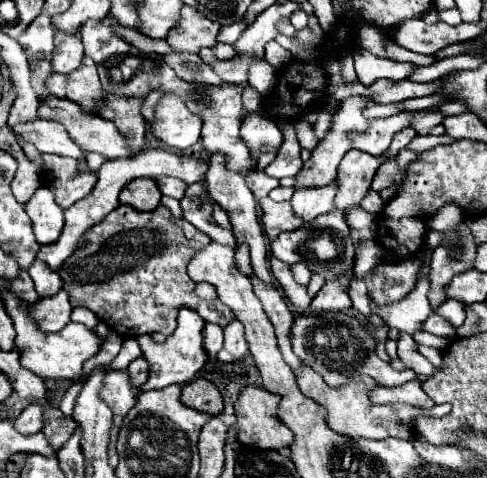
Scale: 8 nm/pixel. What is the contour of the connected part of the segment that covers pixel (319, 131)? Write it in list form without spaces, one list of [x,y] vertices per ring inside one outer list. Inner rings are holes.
[[[323,108],[323,110],[317,112],[317,122],[315,122],[315,126],[313,126],[315,136],[317,136],[319,140],[323,140],[323,138],[327,136],[329,126],[331,126],[331,112],[327,112],[327,110]]]

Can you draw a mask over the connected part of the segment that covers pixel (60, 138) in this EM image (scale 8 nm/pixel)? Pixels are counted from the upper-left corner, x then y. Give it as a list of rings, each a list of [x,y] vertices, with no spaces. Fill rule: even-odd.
[[[35,120],[35,122],[21,122],[13,128],[17,136],[25,142],[31,142],[41,154],[59,154],[69,158],[83,158],[85,152],[69,138],[67,130],[59,122],[49,120]]]

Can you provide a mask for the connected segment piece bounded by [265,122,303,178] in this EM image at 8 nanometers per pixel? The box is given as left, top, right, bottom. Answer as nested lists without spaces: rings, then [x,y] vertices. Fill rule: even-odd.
[[[279,122],[279,128],[285,136],[283,146],[279,148],[277,158],[265,168],[265,174],[273,176],[273,178],[285,178],[285,176],[297,176],[297,172],[303,168],[303,162],[299,158],[299,142],[293,130],[293,124],[289,122]]]

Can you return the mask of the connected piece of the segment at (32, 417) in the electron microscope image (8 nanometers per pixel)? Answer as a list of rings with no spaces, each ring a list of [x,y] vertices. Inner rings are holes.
[[[29,404],[13,422],[15,430],[19,430],[21,434],[35,434],[43,428],[43,408],[37,404]]]

